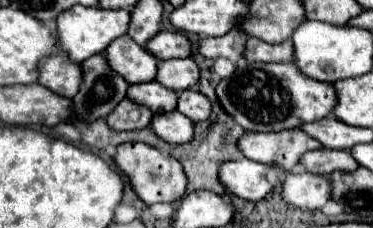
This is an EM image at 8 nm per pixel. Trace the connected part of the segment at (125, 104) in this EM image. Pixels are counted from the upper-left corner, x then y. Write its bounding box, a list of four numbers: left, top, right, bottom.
[106,98,152,130]

